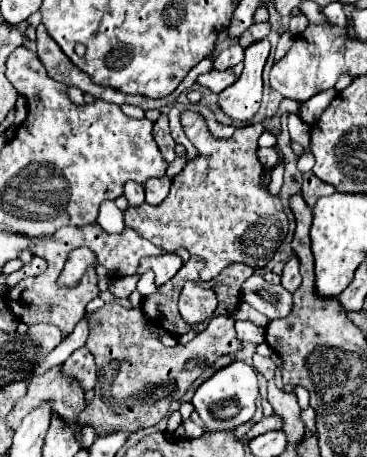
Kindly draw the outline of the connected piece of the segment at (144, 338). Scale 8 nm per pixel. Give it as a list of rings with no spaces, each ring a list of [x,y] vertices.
[[[105,304],[93,314],[87,314],[91,320],[91,334],[87,338],[87,348],[95,356],[97,362],[97,386],[95,386],[95,398],[93,402],[79,414],[79,424],[91,424],[95,428],[97,436],[107,436],[119,430],[127,432],[137,432],[141,428],[157,424],[167,412],[171,402],[179,400],[187,388],[195,382],[195,378],[201,376],[203,368],[211,366],[217,356],[229,354],[239,350],[241,342],[235,336],[233,328],[233,318],[231,316],[215,316],[211,318],[209,326],[197,334],[191,342],[187,344],[177,344],[173,348],[167,348],[161,344],[159,338],[155,338],[147,328],[145,328],[145,314],[139,308],[123,308],[121,304]]]

